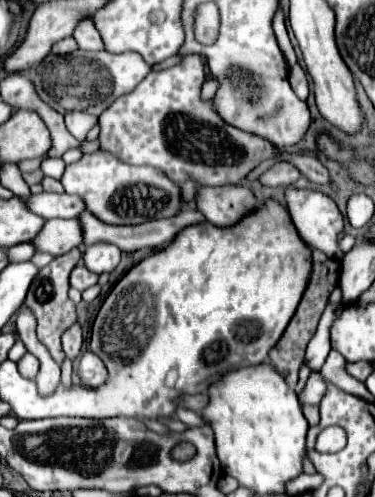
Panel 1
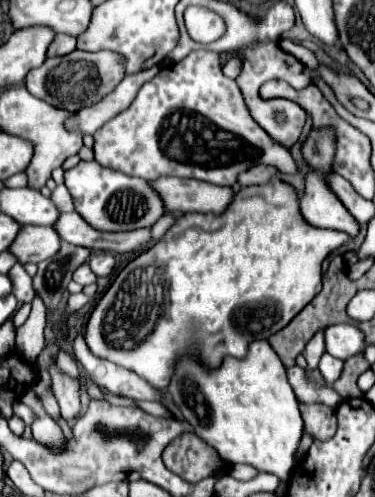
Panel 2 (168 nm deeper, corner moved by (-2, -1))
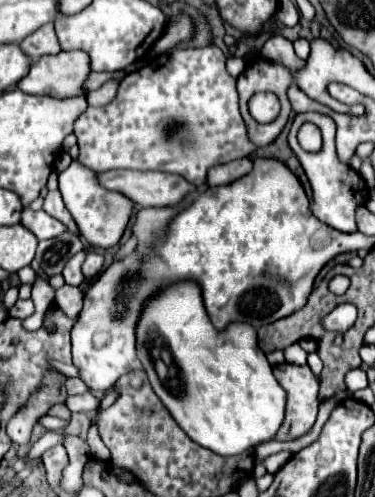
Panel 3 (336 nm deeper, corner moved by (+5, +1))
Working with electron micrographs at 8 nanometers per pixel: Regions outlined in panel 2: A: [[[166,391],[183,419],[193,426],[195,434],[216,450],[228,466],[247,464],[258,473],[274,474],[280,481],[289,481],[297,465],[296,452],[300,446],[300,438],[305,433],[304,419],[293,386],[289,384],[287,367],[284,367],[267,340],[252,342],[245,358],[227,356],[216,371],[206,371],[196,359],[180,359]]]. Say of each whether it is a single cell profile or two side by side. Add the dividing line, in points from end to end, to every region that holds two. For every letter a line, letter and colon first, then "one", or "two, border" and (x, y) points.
A: one

